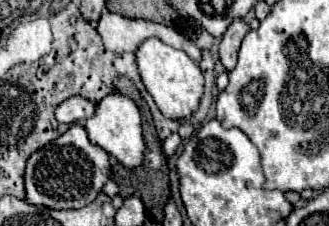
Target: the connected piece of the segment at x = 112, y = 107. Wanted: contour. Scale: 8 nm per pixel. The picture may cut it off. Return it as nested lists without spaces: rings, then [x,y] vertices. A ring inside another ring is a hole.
[[[118,92],[106,96],[102,104],[96,106],[96,112],[90,120],[86,120],[86,130],[90,136],[90,142],[106,150],[110,156],[114,156],[122,166],[126,168],[138,168],[144,164],[144,138],[142,138],[142,118],[136,108],[136,104]]]

